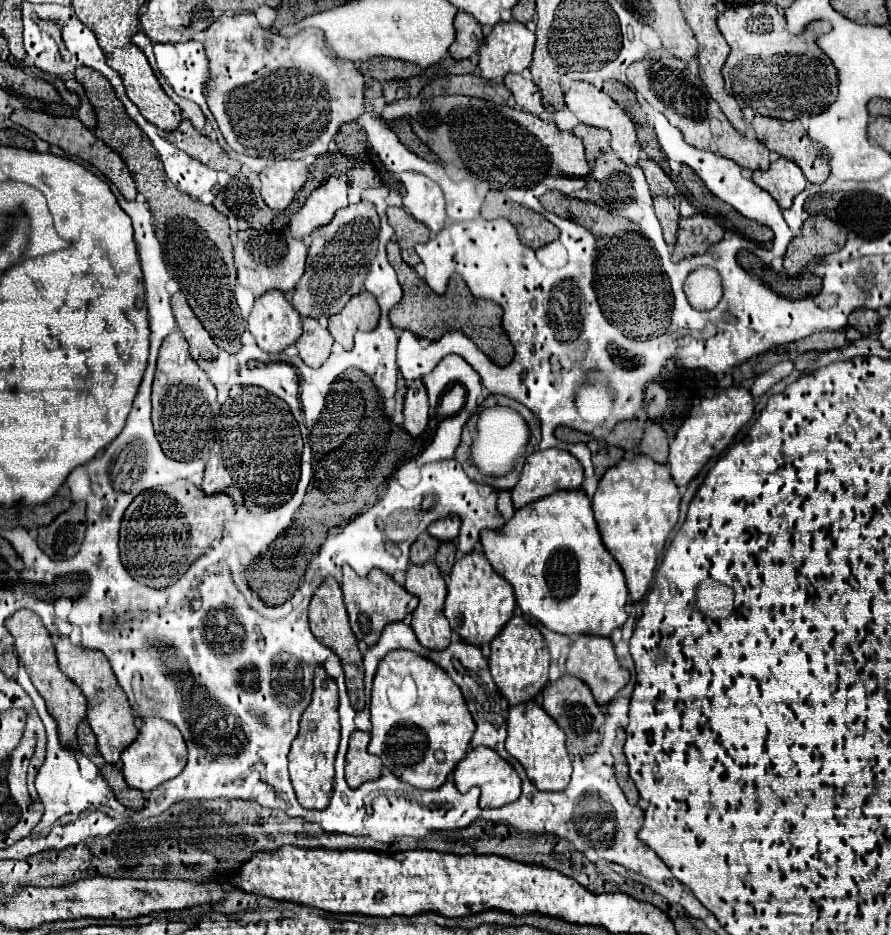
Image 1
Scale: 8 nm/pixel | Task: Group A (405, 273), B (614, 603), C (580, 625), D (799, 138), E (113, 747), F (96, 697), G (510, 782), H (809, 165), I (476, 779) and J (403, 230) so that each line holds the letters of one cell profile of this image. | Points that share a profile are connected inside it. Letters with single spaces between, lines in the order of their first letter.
A
B C
D H
E F
G I
J

